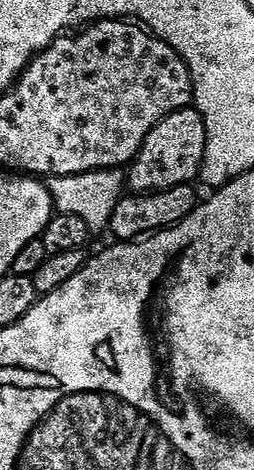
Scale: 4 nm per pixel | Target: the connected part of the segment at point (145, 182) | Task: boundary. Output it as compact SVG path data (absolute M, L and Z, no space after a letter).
M188 107L169 115L145 139L141 151L129 166L125 181L130 192L135 195L158 193L162 189L172 189L178 185L190 185L202 174L207 132L205 119L198 109Z

